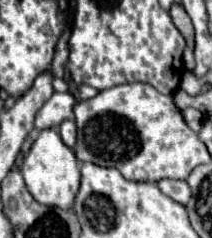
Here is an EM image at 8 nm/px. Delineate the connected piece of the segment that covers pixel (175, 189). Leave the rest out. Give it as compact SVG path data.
M161 179L159 183L159 189L171 197L173 201L181 203L181 205L187 205L187 199L191 197L191 189L187 185L187 181L173 181L173 179Z

